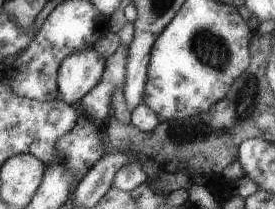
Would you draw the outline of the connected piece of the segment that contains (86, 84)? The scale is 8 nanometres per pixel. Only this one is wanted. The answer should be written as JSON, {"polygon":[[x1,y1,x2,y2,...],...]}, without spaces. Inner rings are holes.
{"polygon":[[91,47,69,54,59,69,61,100,77,107,104,74,106,60]]}

